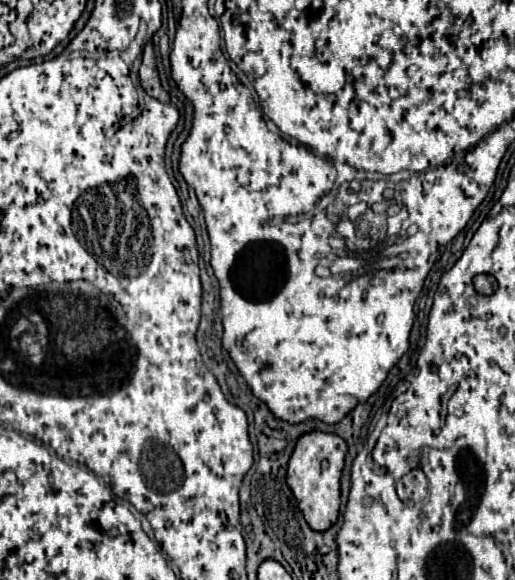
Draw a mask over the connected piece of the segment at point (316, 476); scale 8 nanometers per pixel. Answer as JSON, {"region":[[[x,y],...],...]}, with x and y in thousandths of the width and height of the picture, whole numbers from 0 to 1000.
{"region":[[[600,743],[600,747],[588,747],[573,764],[573,774],[557,805],[557,836],[565,840],[592,898],[612,916],[631,916],[643,902],[654,898],[658,867],[662,867],[658,822],[670,798],[670,784],[674,784],[674,764],[650,747]]]}

